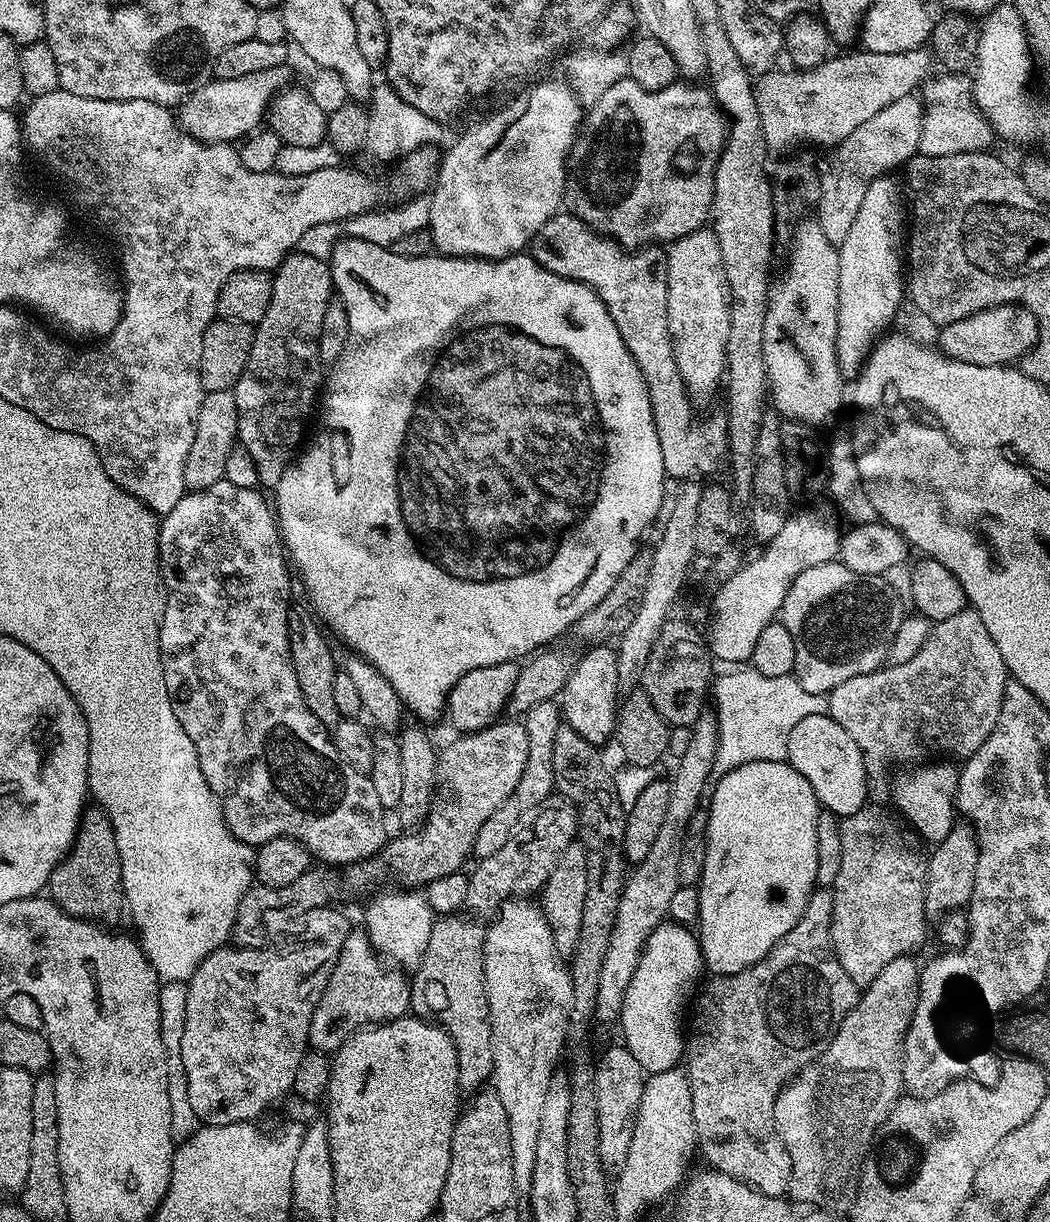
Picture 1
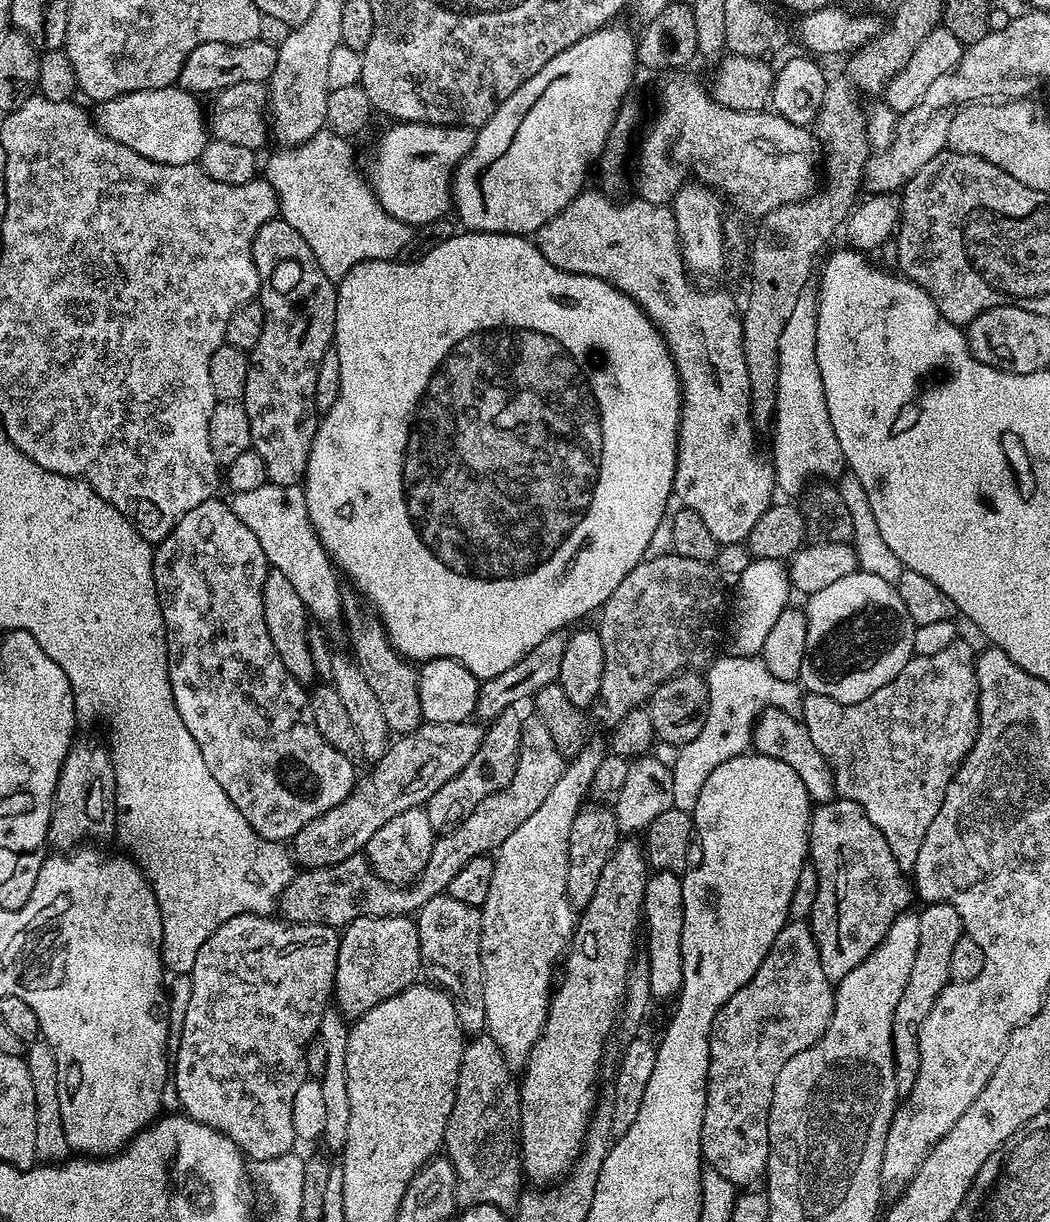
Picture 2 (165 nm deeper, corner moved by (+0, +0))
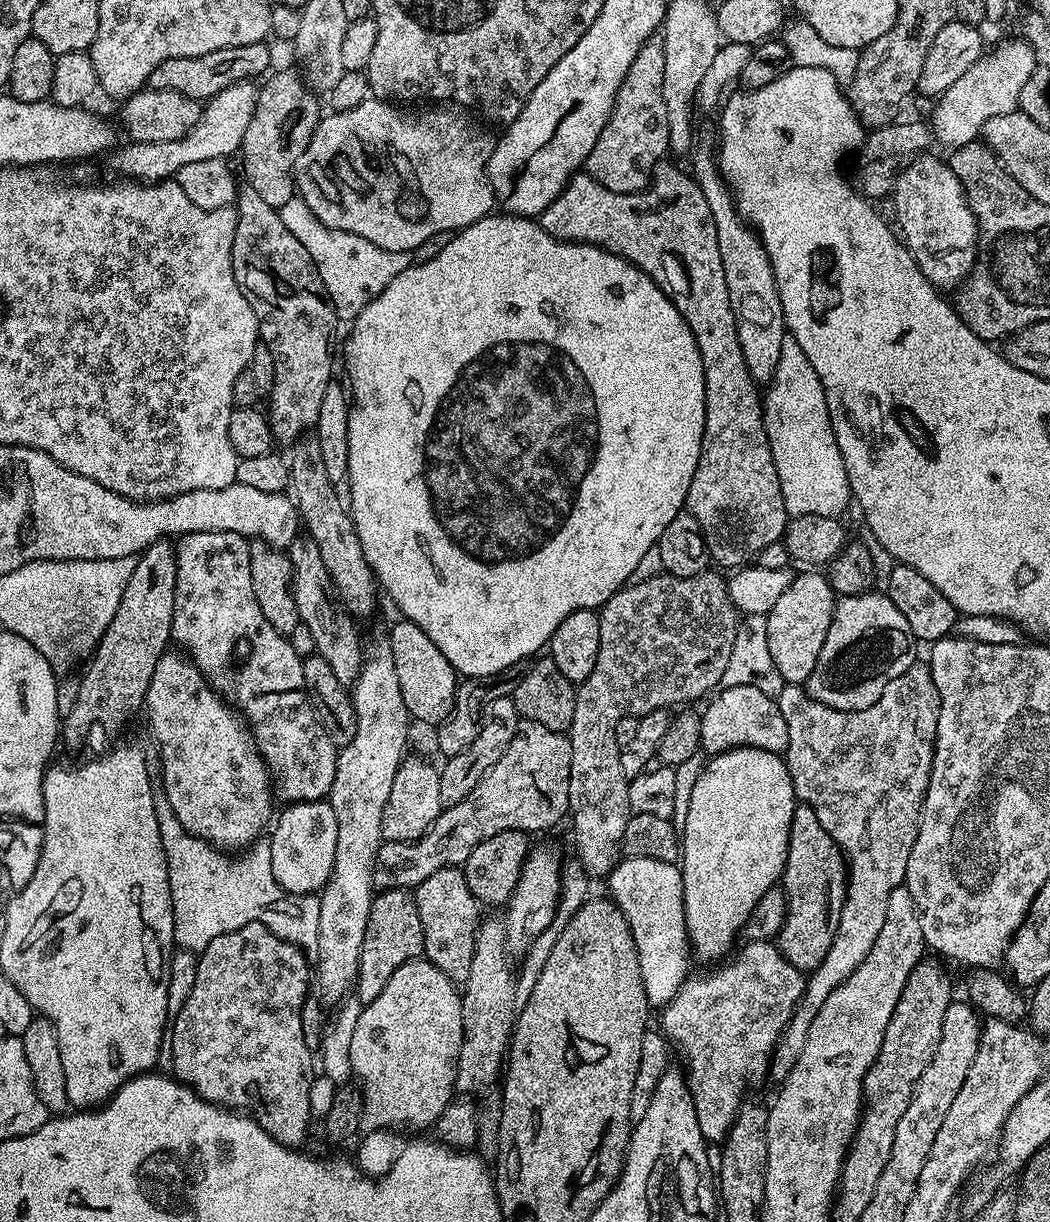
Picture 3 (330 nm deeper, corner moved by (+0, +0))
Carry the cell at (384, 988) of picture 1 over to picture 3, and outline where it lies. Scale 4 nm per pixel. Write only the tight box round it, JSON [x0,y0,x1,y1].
[354,888,423,1005]

